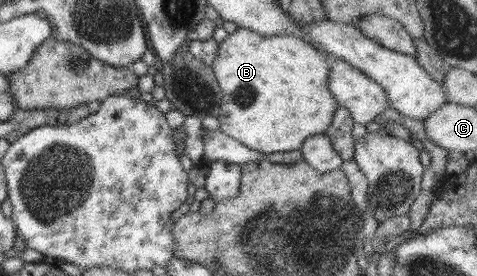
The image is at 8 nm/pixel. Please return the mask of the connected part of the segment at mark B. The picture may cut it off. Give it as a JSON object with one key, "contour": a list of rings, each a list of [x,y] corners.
{"contour":[[[239,28],[218,44],[218,56],[211,66],[222,92],[219,130],[262,154],[300,150],[308,136],[323,134],[338,108],[328,87],[329,66],[328,56],[303,39],[293,35],[262,36]]]}

